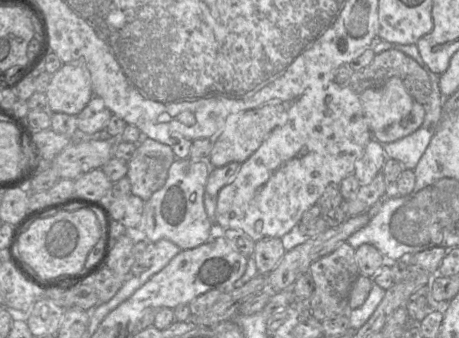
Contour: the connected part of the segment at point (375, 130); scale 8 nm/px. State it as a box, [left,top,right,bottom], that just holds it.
[359,78,425,144]

